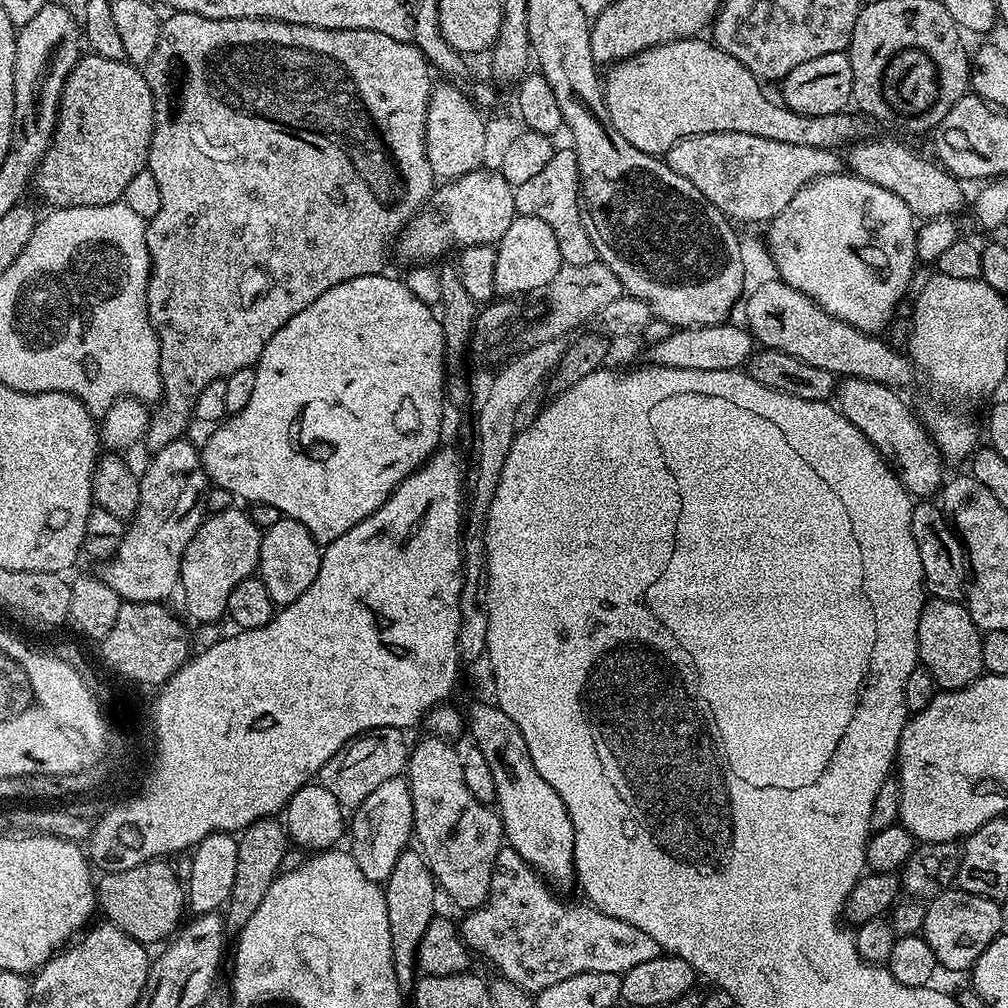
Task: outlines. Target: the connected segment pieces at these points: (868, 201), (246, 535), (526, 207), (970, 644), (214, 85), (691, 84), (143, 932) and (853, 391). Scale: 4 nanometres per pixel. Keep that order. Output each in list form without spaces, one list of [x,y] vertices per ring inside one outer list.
[[[839,171],[829,176],[814,178],[809,184],[802,186],[802,190],[798,190],[798,194],[794,194],[794,198],[790,198],[790,202],[786,202],[786,210],[782,210],[767,225],[768,252],[772,255],[773,266],[776,267],[775,275],[790,286],[794,286],[794,290],[806,294],[816,304],[821,304],[834,318],[844,320],[850,326],[863,332],[880,334],[883,333],[883,328],[891,322],[892,315],[895,314],[896,307],[900,304],[900,299],[907,294],[908,287],[912,284],[912,271],[915,270],[916,264],[918,265],[916,255],[918,220],[913,216],[910,206],[906,206],[906,202],[902,202],[902,198],[898,198],[898,194],[890,194],[890,190],[882,190],[882,186],[878,186],[874,182],[866,182],[861,176],[844,175],[843,171]]]
[[[224,508],[201,522],[180,563],[180,588],[193,621],[210,624],[225,619],[230,596],[238,582],[259,569],[261,537],[261,526],[240,508]]]
[[[557,147],[550,162],[546,162],[546,167],[536,177],[522,182],[522,186],[513,188],[512,193],[519,215],[542,218],[542,222],[554,230],[554,238],[558,238],[558,250],[564,264],[590,266],[597,263],[594,242],[588,233],[586,217],[582,211],[578,158],[571,147]]]
[[[929,599],[922,610],[922,618],[918,618],[918,657],[919,663],[928,669],[936,680],[940,690],[955,690],[965,688],[967,684],[985,675],[982,662],[982,642],[984,641],[980,627],[970,618],[967,607],[959,600]]]
[[[172,12],[172,13],[171,13],[171,14],[168,14],[168,16],[167,16],[167,15],[165,15],[165,16],[164,16],[164,17],[163,17],[163,20],[162,20],[162,23],[161,23],[161,26],[160,26],[160,33],[159,33],[159,34],[158,34],[158,46],[154,46],[154,54],[150,54],[150,58],[149,58],[149,59],[148,59],[148,62],[147,62],[147,64],[145,64],[145,65],[143,65],[143,68],[142,68],[142,71],[143,71],[143,74],[144,74],[144,77],[145,77],[145,78],[146,78],[146,82],[147,82],[147,83],[148,83],[148,85],[149,85],[149,86],[150,86],[150,94],[151,94],[151,95],[152,95],[152,97],[153,97],[153,98],[154,98],[154,122],[155,122],[155,123],[156,123],[156,125],[155,125],[155,126],[154,126],[154,130],[153,130],[153,131],[152,131],[152,141],[151,141],[151,142],[150,142],[150,150],[149,150],[149,151],[148,151],[148,162],[147,162],[147,165],[146,165],[146,168],[147,168],[147,171],[150,171],[150,172],[152,172],[152,173],[153,173],[153,174],[154,174],[154,179],[156,179],[156,181],[158,181],[158,191],[160,191],[160,193],[161,193],[161,194],[162,194],[162,207],[160,207],[160,208],[159,208],[159,210],[158,210],[158,214],[154,214],[154,218],[153,218],[153,219],[152,219],[152,220],[150,220],[150,221],[147,221],[147,224],[146,224],[146,227],[145,227],[145,230],[144,230],[144,233],[145,233],[145,234],[146,234],[146,246],[147,246],[147,247],[148,247],[148,253],[149,253],[149,254],[150,254],[150,258],[151,258],[151,259],[152,259],[152,272],[151,272],[151,273],[150,273],[150,274],[149,274],[149,275],[148,275],[148,289],[147,289],[147,290],[146,290],[146,306],[147,306],[147,307],[148,307],[148,317],[149,317],[149,318],[150,318],[150,322],[151,322],[151,323],[152,323],[152,325],[153,325],[153,326],[154,326],[154,330],[155,330],[155,331],[156,331],[156,337],[157,337],[157,338],[158,338],[158,342],[159,342],[159,343],[160,343],[160,377],[161,377],[161,378],[162,378],[162,386],[163,386],[163,387],[164,387],[164,391],[163,391],[163,393],[162,393],[162,399],[161,399],[161,400],[160,400],[160,401],[159,401],[159,404],[158,404],[158,407],[160,407],[160,409],[158,409],[158,410],[157,410],[157,412],[155,412],[155,411],[153,411],[153,412],[152,412],[152,413],[151,413],[151,416],[150,416],[150,419],[149,419],[149,422],[148,422],[148,430],[147,430],[147,433],[146,433],[146,444],[149,444],[149,446],[150,446],[150,447],[149,447],[149,449],[151,449],[151,451],[152,451],[152,452],[157,452],[157,451],[158,451],[158,450],[162,450],[162,446],[170,446],[170,444],[171,444],[171,443],[172,443],[172,442],[174,442],[174,441],[175,441],[175,440],[178,440],[178,439],[181,439],[181,437],[183,437],[183,436],[184,436],[184,435],[185,435],[185,433],[187,433],[187,432],[184,432],[184,431],[186,431],[186,430],[187,430],[187,428],[188,428],[188,420],[189,420],[189,421],[190,421],[190,417],[191,417],[191,416],[192,416],[192,407],[193,407],[193,406],[194,406],[194,402],[198,402],[198,394],[202,394],[202,390],[206,390],[206,386],[210,386],[210,382],[214,382],[214,381],[215,381],[215,380],[227,380],[227,379],[228,379],[228,376],[229,376],[229,375],[230,375],[230,374],[234,374],[234,370],[242,370],[242,369],[243,369],[243,368],[251,368],[251,367],[253,367],[253,365],[255,365],[255,363],[256,363],[256,361],[257,361],[257,360],[259,360],[259,359],[260,359],[260,355],[261,355],[261,354],[262,354],[262,350],[263,350],[263,349],[264,349],[264,347],[265,347],[265,346],[266,346],[266,342],[270,342],[270,338],[274,338],[274,334],[278,334],[278,330],[282,330],[282,326],[286,326],[286,322],[290,322],[290,318],[291,318],[291,317],[292,317],[292,316],[293,316],[293,315],[294,315],[294,314],[298,314],[298,310],[306,310],[306,306],[310,306],[310,302],[314,302],[314,298],[322,298],[322,294],[326,294],[326,290],[330,290],[330,289],[331,289],[331,288],[333,288],[333,287],[334,287],[334,286],[338,286],[338,285],[339,285],[339,284],[341,284],[341,283],[342,283],[342,282],[346,282],[346,281],[347,281],[347,280],[349,280],[349,279],[350,279],[350,278],[358,278],[358,277],[359,277],[359,276],[375,276],[375,275],[377,275],[377,274],[380,274],[380,273],[383,273],[383,272],[384,272],[384,271],[385,271],[385,268],[384,268],[384,263],[386,263],[386,262],[387,262],[387,260],[388,260],[388,252],[389,252],[389,256],[390,256],[390,249],[391,249],[391,248],[392,248],[392,247],[393,247],[393,244],[394,244],[394,241],[395,241],[395,239],[396,239],[396,237],[397,237],[397,236],[399,236],[399,235],[400,235],[400,231],[402,231],[402,229],[403,229],[403,228],[405,228],[405,227],[406,227],[406,226],[407,226],[407,224],[408,224],[408,223],[410,223],[410,221],[412,221],[412,218],[413,218],[413,216],[415,216],[415,215],[416,215],[416,213],[417,213],[417,212],[419,212],[419,211],[420,211],[420,209],[421,209],[421,208],[423,208],[423,207],[424,207],[424,205],[425,205],[425,204],[427,204],[427,202],[428,202],[428,197],[429,197],[429,196],[431,196],[431,195],[432,195],[432,193],[433,193],[433,191],[434,191],[434,177],[433,177],[433,174],[432,174],[432,167],[431,167],[431,166],[430,166],[430,162],[429,162],[429,161],[428,161],[428,159],[427,159],[427,158],[426,158],[426,146],[425,146],[425,145],[424,145],[424,131],[425,131],[425,130],[426,130],[426,114],[427,114],[427,113],[428,113],[428,103],[429,103],[429,102],[430,102],[430,98],[431,98],[431,97],[432,97],[432,90],[433,90],[433,87],[434,87],[434,79],[433,79],[433,80],[432,80],[432,76],[433,76],[433,73],[432,73],[432,72],[431,72],[431,71],[430,71],[430,65],[429,65],[429,62],[428,62],[428,60],[427,60],[427,58],[426,58],[426,57],[425,57],[425,56],[423,56],[423,55],[422,55],[422,53],[420,53],[420,49],[419,49],[419,48],[417,48],[417,47],[416,47],[416,45],[414,45],[414,44],[407,44],[407,43],[406,43],[406,42],[398,42],[398,38],[390,38],[390,37],[389,37],[389,36],[388,36],[388,35],[387,35],[387,34],[378,34],[378,33],[377,33],[377,32],[375,32],[375,31],[374,31],[374,30],[346,30],[346,29],[345,29],[345,28],[315,28],[315,27],[314,27],[314,26],[302,26],[302,25],[301,25],[301,24],[287,24],[287,23],[286,23],[286,22],[282,22],[282,21],[281,21],[281,20],[215,20],[215,19],[214,19],[214,18],[202,18],[202,14],[190,14],[190,13],[189,13],[189,12]]]
[[[704,38],[672,40],[668,44],[645,48],[636,56],[621,60],[620,63],[611,65],[607,69],[608,80],[606,76],[602,84],[606,110],[614,126],[618,126],[618,134],[622,134],[626,142],[638,146],[638,150],[649,152],[651,156],[660,156],[668,153],[677,142],[685,140],[688,136],[714,134],[715,132],[754,134],[758,138],[786,142],[789,146],[830,149],[840,146],[836,144],[851,145],[861,135],[859,134],[861,117],[851,116],[851,111],[811,116],[798,114],[790,110],[783,102],[776,101],[775,104],[764,93],[765,85],[745,64],[738,62],[738,58],[726,54],[721,48],[717,48],[715,43],[705,40]]]
[[[158,858],[148,860],[130,870],[103,873],[96,882],[97,905],[101,913],[104,912],[107,915],[105,916],[107,921],[145,946],[171,937],[179,929],[183,921],[182,914],[186,912],[185,885],[181,879],[178,880],[167,864],[167,861]]]
[[[843,377],[837,385],[836,404],[840,412],[867,438],[892,464],[903,486],[913,497],[933,497],[944,482],[943,457],[931,440],[919,417],[914,417],[909,406],[895,389],[868,379]]]

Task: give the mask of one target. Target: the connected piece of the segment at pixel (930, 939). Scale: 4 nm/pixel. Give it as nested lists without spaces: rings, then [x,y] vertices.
[[[958,886],[951,890],[938,894],[933,900],[927,901],[926,904],[926,922],[924,923],[923,938],[934,950],[934,958],[941,969],[949,968],[952,972],[964,972],[976,965],[976,960],[990,946],[990,942],[1001,935],[1000,928],[1000,907],[997,901],[992,900],[989,896],[979,896],[973,892],[964,892]]]

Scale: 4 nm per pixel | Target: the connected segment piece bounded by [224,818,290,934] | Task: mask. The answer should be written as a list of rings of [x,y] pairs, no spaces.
[[[269,818],[254,822],[239,833],[235,849],[237,866],[234,869],[232,896],[226,908],[224,927],[229,933],[239,934],[246,926],[246,922],[250,922],[254,910],[262,906],[266,890],[270,890],[270,886],[280,875],[284,867],[284,855],[290,851],[290,839],[285,832],[285,825],[279,819]]]

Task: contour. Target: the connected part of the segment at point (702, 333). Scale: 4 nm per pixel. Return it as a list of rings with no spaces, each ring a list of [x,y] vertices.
[[[731,322],[714,325],[698,325],[673,330],[668,338],[647,349],[649,365],[674,370],[726,370],[734,372],[743,369],[752,357],[754,337],[747,327]]]

